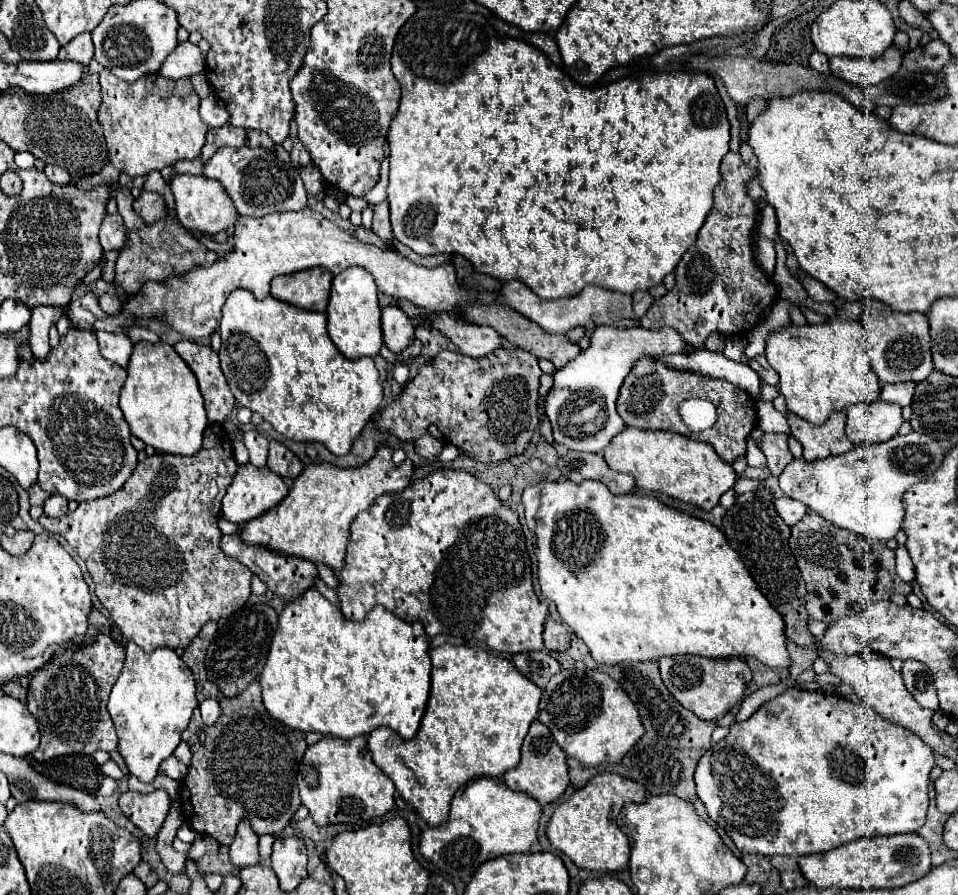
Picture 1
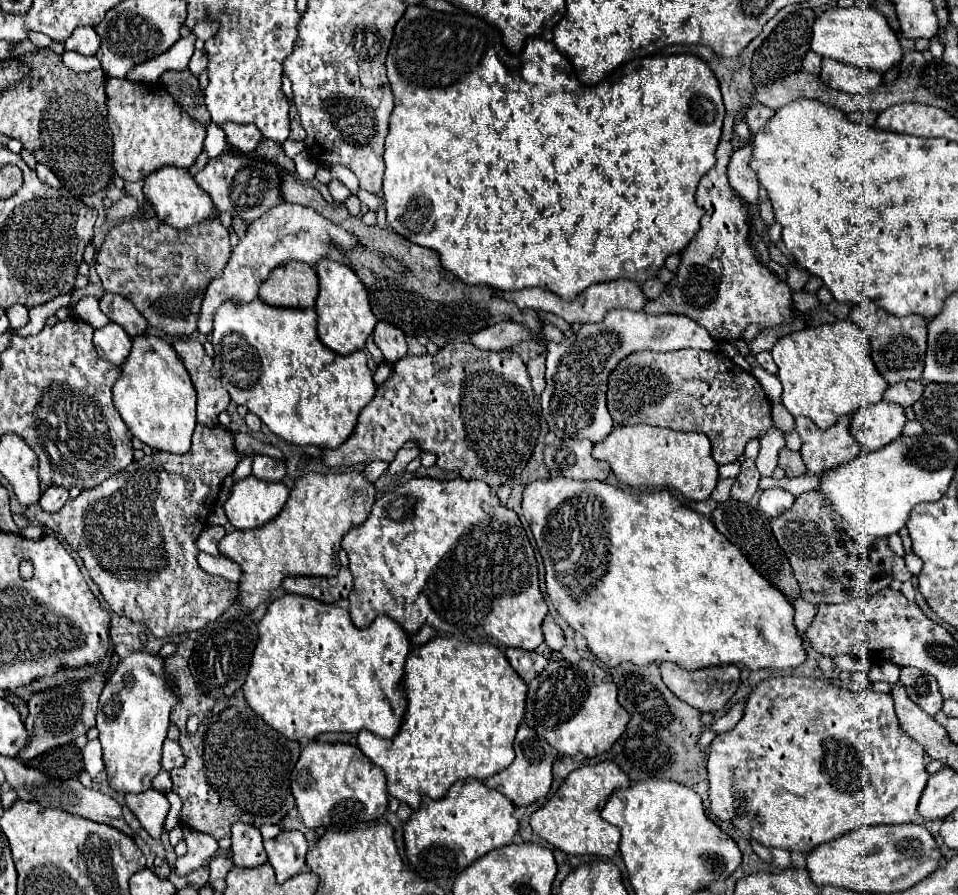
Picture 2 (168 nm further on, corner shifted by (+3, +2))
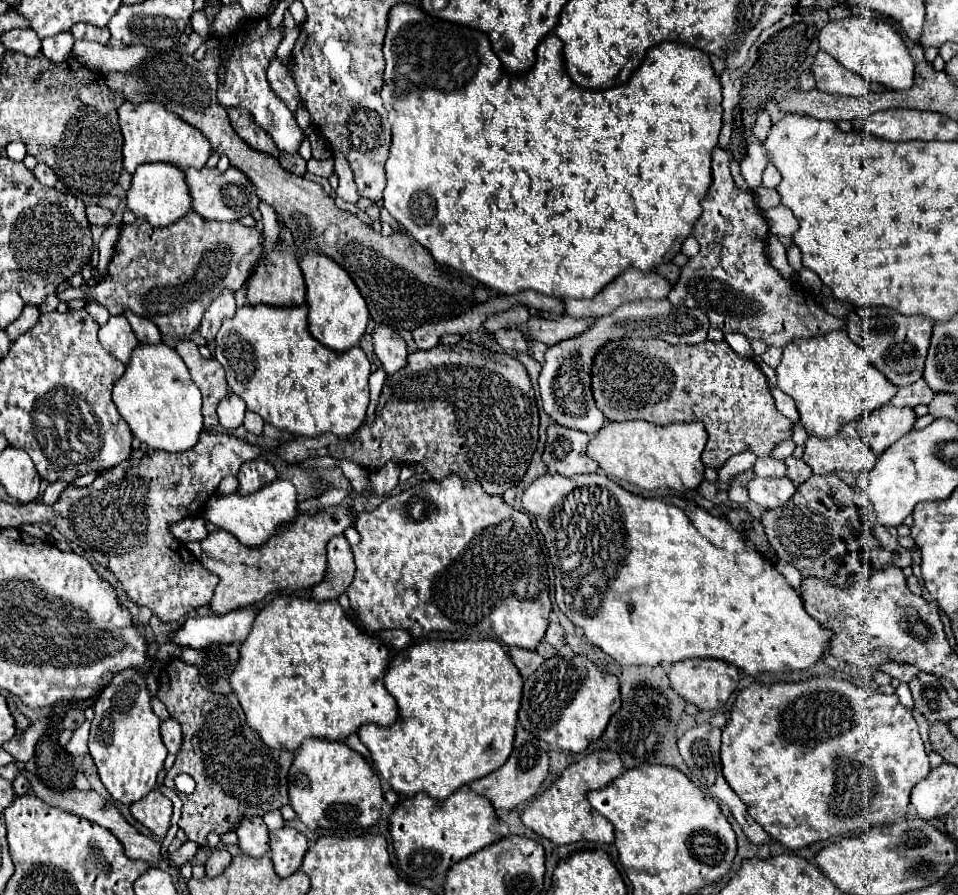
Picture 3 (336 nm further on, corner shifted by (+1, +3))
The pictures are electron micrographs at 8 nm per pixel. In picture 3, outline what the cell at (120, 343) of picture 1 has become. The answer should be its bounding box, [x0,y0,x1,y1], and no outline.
[98,315,138,363]

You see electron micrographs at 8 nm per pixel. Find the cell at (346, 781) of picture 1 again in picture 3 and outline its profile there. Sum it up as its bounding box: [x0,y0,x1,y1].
[288,741,384,829]

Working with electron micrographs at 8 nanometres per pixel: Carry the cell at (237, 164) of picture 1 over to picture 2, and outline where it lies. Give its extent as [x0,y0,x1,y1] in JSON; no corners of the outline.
[194,152,282,222]

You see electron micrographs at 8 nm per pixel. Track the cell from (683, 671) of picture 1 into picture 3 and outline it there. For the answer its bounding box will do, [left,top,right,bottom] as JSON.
[670,659,740,711]

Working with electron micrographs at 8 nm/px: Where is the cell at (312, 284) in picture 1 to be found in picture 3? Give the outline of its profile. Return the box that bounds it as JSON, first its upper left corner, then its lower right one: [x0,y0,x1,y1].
[248,247,306,307]

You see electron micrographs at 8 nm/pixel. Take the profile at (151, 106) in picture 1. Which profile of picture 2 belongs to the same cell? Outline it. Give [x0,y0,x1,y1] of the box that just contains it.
[106,78,206,182]

